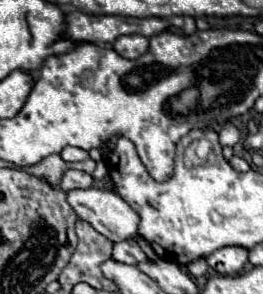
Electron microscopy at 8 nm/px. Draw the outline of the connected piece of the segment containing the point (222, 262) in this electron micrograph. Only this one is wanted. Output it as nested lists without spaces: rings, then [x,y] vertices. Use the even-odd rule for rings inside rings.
[[[227,247],[211,253],[207,263],[219,275],[237,275],[247,265],[247,251],[239,247]]]

